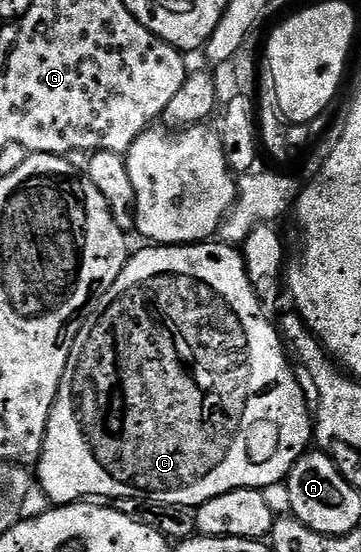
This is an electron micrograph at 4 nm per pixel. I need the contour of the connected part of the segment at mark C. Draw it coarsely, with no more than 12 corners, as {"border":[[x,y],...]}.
{"border":[[145,245],[47,421],[53,505],[280,483],[315,415],[245,258]]}

